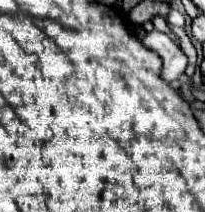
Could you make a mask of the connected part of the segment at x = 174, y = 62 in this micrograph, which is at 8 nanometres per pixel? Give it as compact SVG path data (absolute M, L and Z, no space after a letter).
M153 29L143 37L141 43L143 43L147 49L155 51L155 53L161 57L161 61L163 61L161 77L163 77L167 83L177 81L177 79L185 73L187 57L185 57L185 53L181 51L181 47L179 47L175 41L171 41L166 33Z

